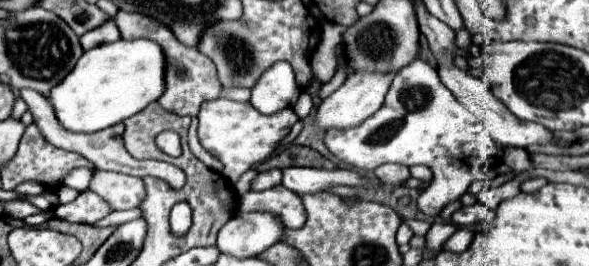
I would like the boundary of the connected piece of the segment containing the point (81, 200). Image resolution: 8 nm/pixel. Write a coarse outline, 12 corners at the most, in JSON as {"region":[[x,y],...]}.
{"region":[[92,191],[72,203],[58,205],[54,215],[64,221],[88,223],[106,217],[110,205]]}

